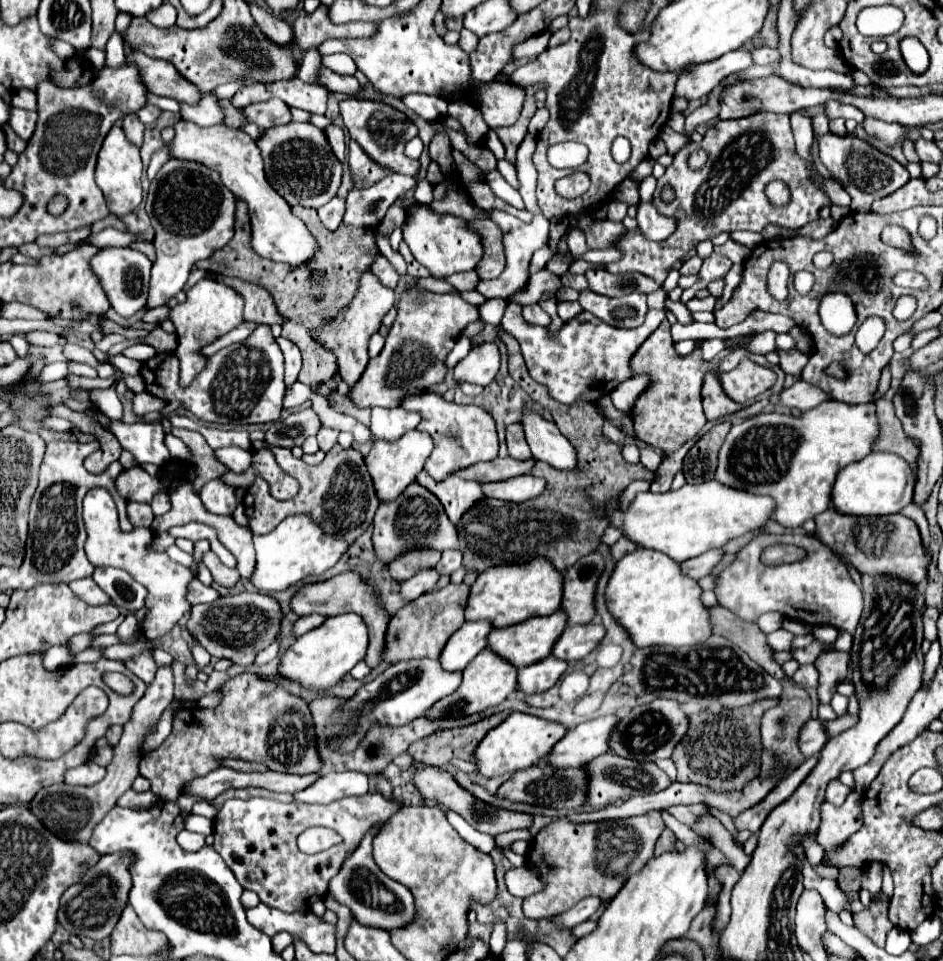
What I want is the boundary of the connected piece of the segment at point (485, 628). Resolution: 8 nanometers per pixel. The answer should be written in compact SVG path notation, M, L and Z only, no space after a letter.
M487 620L465 622L447 642L441 652L441 666L445 670L463 670L481 650L487 648L487 636L493 626Z

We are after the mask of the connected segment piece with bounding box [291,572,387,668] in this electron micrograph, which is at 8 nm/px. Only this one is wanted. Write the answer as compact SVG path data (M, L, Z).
M345 572L345 574L339 574L339 576L331 578L331 580L303 586L291 598L291 608L299 616L307 616L307 614L337 616L337 614L345 614L345 612L355 612L355 614L363 616L367 626L369 626L369 650L367 650L365 662L367 662L369 668L377 668L383 662L383 650L385 650L383 644L385 644L385 632L387 632L387 612L381 608L381 604L377 600L373 600L373 596L375 596L375 590L371 586L367 586L361 580L359 574Z

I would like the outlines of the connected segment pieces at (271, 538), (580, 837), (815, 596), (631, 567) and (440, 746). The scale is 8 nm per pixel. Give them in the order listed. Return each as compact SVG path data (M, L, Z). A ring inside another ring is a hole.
M295 514L285 518L273 532L265 536L253 536L253 544L257 550L257 568L251 582L267 592L287 590L289 586L309 576L323 574L349 550L347 540L339 540L327 534L309 514Z
M649 812L643 816L633 816L627 820L601 820L601 822L587 822L587 824L573 824L567 818L557 818L549 826L545 826L537 836L535 844L531 846L529 854L525 856L525 862L533 862L531 866L543 866L543 854L545 860L549 860L549 870L543 870L543 894L535 894L531 898L523 900L523 910L527 918L547 918L561 914L569 908L573 908L579 900L587 896L599 896L601 900L611 900L627 882L627 878L635 872L639 872L647 860L653 858L653 848L661 832L665 830L665 824L661 820L659 812Z
M807 534L757 536L721 572L715 594L721 606L731 610L739 618L745 618L747 622L755 622L761 614L777 610L785 618L799 620L809 626L829 624L853 632L863 612L861 590L853 582L847 564L833 550L827 550L827 546L823 546L817 538ZM771 544L793 544L803 548L807 554L803 560L797 560L793 564L765 566L759 556Z
M637 548L625 554L611 574L607 584L607 606L611 614L629 632L631 640L645 648L657 644L695 646L703 644L711 634L711 616L701 602L701 586L697 580L681 572L681 564L667 554L647 548Z
M497 712L487 716L475 724L451 728L451 730L437 730L431 736L425 736L409 746L409 754L413 760L423 760L431 766L445 766L453 758L475 762L475 750L479 742L487 736L487 732L499 726L509 712Z

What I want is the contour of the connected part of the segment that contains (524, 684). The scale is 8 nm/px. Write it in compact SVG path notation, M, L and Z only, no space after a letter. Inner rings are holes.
M551 654L547 658L519 670L519 688L525 694L545 692L557 684L557 680L565 674L567 668L569 668L569 662L565 662L557 656L553 658L553 654Z

